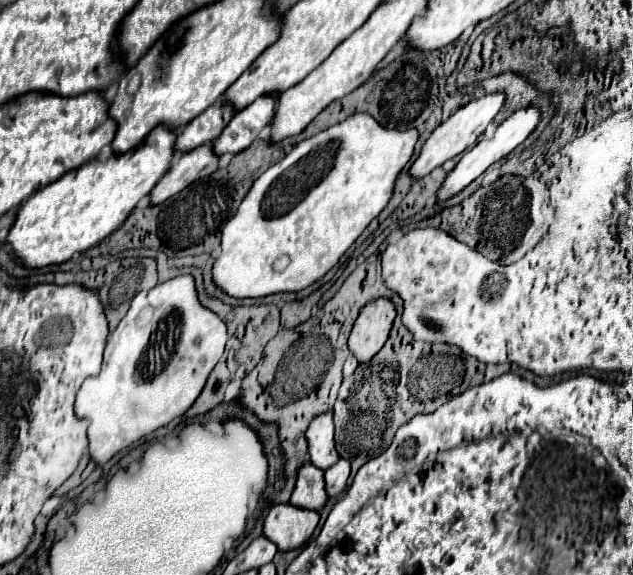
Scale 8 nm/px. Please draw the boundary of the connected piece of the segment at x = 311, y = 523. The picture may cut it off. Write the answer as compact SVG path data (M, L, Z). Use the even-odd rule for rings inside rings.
M276 505L264 521L264 535L278 547L290 551L304 545L318 525L318 513L294 505Z

